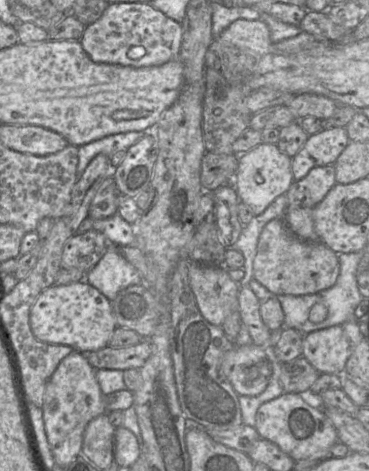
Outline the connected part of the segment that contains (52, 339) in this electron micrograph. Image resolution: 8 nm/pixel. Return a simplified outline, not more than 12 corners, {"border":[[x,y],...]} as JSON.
{"border":[[85,280],[43,290],[39,341],[82,354],[109,346],[111,301]]}

